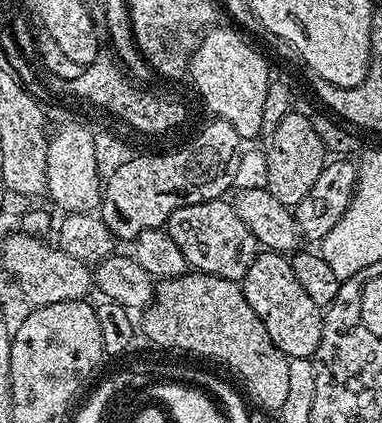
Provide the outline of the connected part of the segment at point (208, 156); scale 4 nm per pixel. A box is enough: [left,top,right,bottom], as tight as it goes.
[99,118,243,242]

